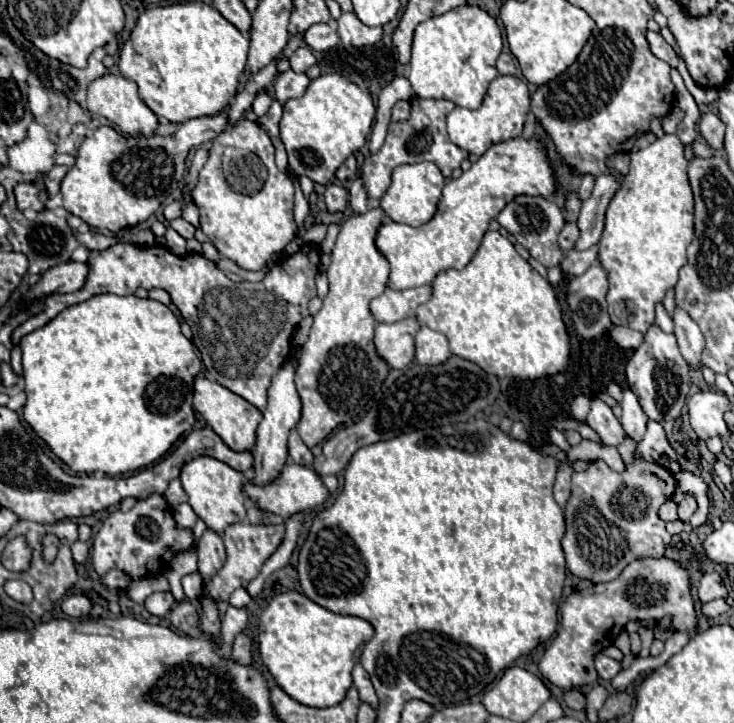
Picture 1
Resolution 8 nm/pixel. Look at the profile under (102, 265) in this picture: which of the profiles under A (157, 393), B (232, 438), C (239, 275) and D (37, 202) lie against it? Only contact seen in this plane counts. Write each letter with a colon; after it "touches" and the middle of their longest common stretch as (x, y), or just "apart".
A: touches (73, 305)
B: touches (234, 393)
C: touches (238, 281)
D: apart

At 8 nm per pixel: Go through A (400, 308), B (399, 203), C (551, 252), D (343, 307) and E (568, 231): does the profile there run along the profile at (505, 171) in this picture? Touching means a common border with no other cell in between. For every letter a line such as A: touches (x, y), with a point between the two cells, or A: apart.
A: touches (409, 287)
B: touches (427, 221)
C: touches (521, 195)
D: touches (382, 252)
E: apart

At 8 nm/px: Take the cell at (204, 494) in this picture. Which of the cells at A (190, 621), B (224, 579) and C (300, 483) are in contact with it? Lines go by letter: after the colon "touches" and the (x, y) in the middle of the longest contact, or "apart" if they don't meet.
A: apart
B: touches (233, 524)
C: touches (244, 491)

